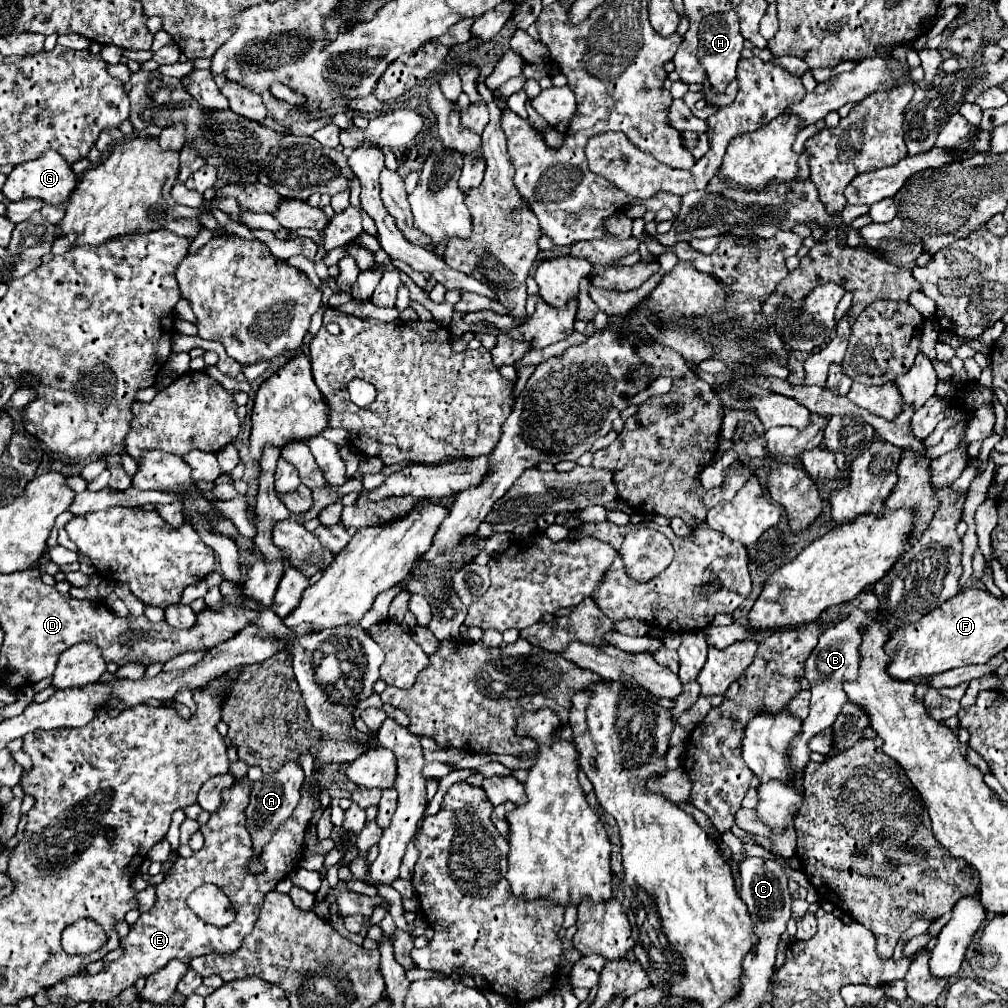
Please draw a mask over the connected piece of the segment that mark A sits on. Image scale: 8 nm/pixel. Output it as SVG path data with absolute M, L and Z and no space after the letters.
M285 763L285 767L281 767L281 771L277 771L273 775L265 775L261 781L257 781L253 785L253 789L251 789L251 801L249 801L249 807L245 809L245 815L247 815L247 829L251 833L255 851L261 851L271 841L271 837L275 835L275 831L295 811L295 807L301 801L303 781L305 781L305 775L303 775L301 765L299 763Z

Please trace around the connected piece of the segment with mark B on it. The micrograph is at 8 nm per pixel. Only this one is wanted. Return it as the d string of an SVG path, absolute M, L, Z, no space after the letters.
M855 609L847 619L829 627L829 631L825 631L825 635L821 635L817 647L813 649L813 655L809 655L809 663L805 663L805 679L811 683L813 697L811 697L809 717L803 721L803 731L801 731L801 735L797 735L797 743L793 743L793 767L797 767L797 771L803 771L805 761L809 761L811 751L807 747L807 741L813 735L817 735L819 731L831 727L833 721L837 719L837 715L841 713L841 707L847 701L843 683L857 681L857 677L859 677L859 663L861 663L859 649L863 643L861 631L865 631L865 627L869 627L869 623L873 623L873 619L875 617L871 613Z

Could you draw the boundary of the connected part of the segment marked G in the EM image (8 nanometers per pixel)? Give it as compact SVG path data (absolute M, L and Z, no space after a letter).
M47 151L43 157L39 157L35 161L19 163L7 177L1 191L7 201L21 201L27 197L37 197L49 205L63 205L69 199L75 185L77 185L77 177L71 171L71 165L65 159L61 159L61 155L57 151Z

